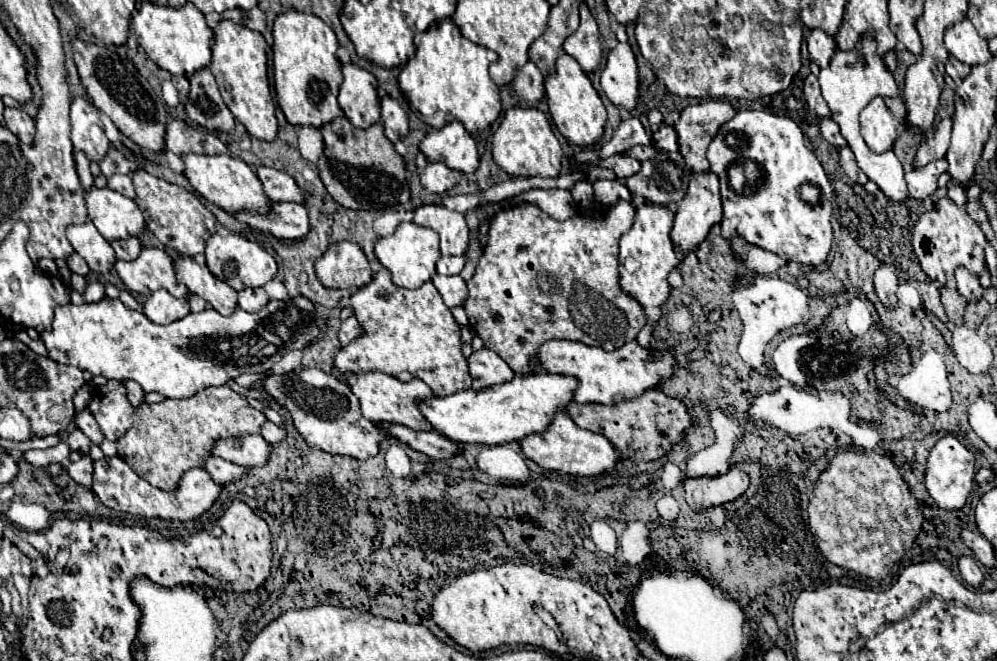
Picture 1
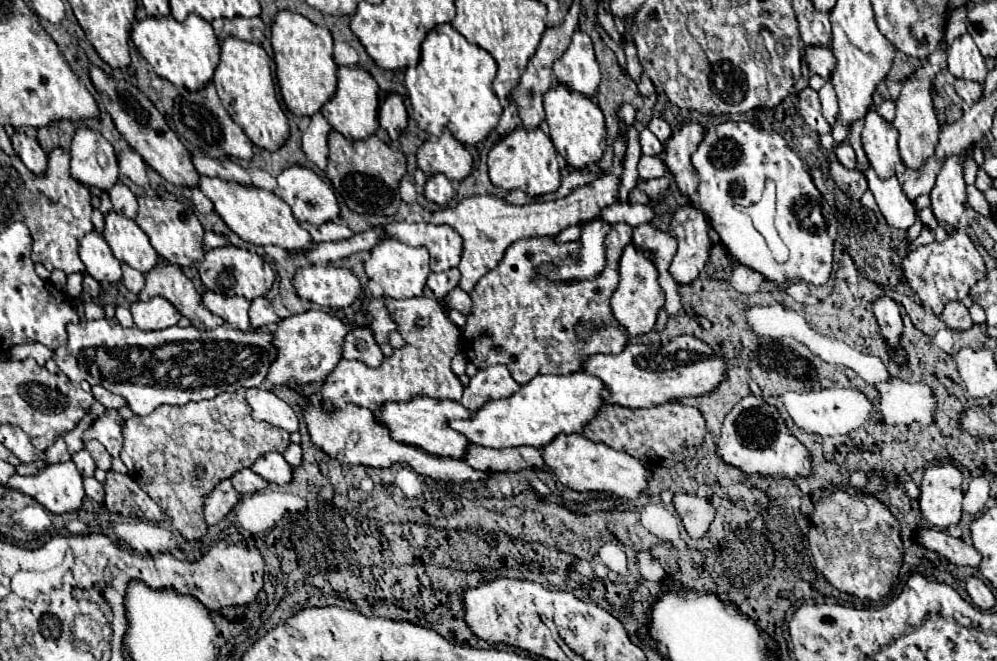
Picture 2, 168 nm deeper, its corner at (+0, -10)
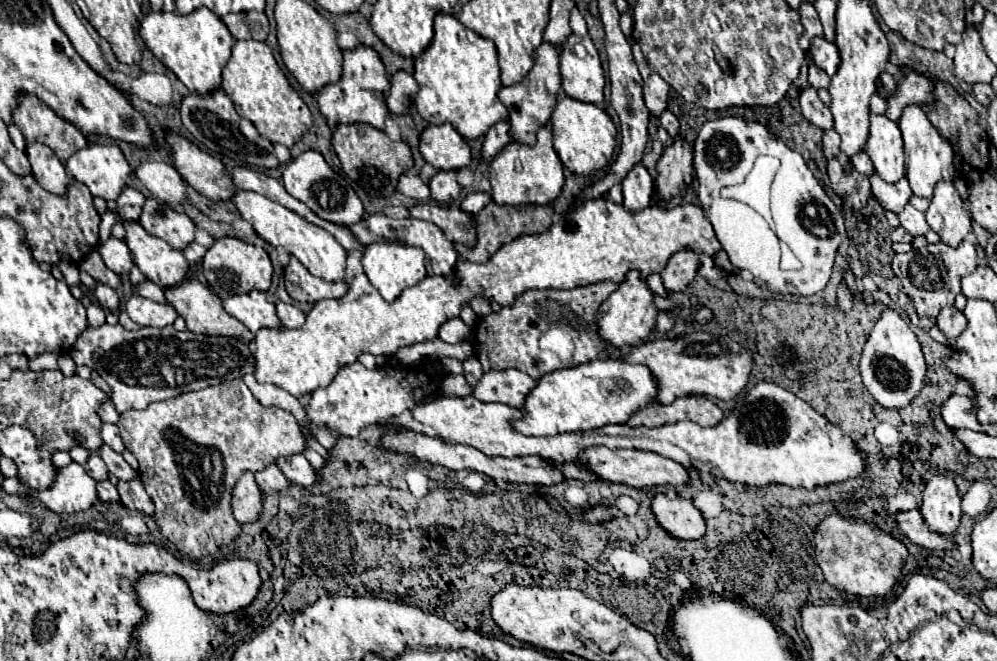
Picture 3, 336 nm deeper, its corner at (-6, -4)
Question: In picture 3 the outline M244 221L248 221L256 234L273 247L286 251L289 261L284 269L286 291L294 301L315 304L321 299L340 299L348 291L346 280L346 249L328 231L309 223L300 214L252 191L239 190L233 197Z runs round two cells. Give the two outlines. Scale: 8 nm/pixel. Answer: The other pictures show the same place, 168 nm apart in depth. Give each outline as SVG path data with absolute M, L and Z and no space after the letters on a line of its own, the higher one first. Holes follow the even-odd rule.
M239 190L234 195L233 202L244 221L248 221L254 227L258 236L273 247L286 251L289 256L296 257L314 277L324 279L328 283L348 280L346 249L328 231L309 223L304 217L300 217L300 214L293 213L277 201L272 201L259 193Z
M289 256L284 269L286 291L294 301L315 304L321 299L340 299L348 291L346 281L328 283L314 277L296 257Z

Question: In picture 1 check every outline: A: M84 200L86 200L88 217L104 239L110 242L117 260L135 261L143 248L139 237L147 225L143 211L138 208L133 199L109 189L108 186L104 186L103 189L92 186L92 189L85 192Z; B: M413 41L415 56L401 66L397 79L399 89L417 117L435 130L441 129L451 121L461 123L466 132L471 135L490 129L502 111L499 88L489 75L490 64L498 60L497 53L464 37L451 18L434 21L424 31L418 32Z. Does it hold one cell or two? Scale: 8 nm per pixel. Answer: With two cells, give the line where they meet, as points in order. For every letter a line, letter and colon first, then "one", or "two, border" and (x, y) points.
A: two, border (138, 238), (130, 236), (110, 242)
B: one

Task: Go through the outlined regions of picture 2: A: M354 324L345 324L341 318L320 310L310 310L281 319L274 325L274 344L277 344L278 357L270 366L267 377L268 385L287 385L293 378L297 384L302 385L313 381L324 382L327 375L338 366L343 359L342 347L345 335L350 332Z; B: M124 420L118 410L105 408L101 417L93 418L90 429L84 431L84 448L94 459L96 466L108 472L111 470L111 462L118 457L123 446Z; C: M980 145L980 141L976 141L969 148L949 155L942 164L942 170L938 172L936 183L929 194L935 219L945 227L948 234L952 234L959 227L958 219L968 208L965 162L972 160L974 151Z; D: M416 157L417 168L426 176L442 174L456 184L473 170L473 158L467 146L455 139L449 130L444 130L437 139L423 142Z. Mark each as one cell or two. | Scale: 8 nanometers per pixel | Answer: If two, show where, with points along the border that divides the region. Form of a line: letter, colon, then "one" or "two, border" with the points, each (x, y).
A: one
B: two, border (86, 441), (95, 438), (113, 457)
C: one
D: one

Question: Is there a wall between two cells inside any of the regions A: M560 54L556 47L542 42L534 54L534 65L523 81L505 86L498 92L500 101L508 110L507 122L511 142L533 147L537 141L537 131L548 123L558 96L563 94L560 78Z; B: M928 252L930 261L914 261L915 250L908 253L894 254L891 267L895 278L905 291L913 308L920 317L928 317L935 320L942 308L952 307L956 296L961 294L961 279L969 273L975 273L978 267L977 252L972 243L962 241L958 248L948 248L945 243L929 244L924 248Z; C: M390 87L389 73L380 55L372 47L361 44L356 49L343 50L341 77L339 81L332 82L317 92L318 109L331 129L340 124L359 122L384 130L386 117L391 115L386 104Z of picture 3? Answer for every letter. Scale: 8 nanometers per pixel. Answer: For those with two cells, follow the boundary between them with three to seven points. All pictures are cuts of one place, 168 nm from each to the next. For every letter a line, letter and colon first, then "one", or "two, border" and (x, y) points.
A: one
B: one
C: one

